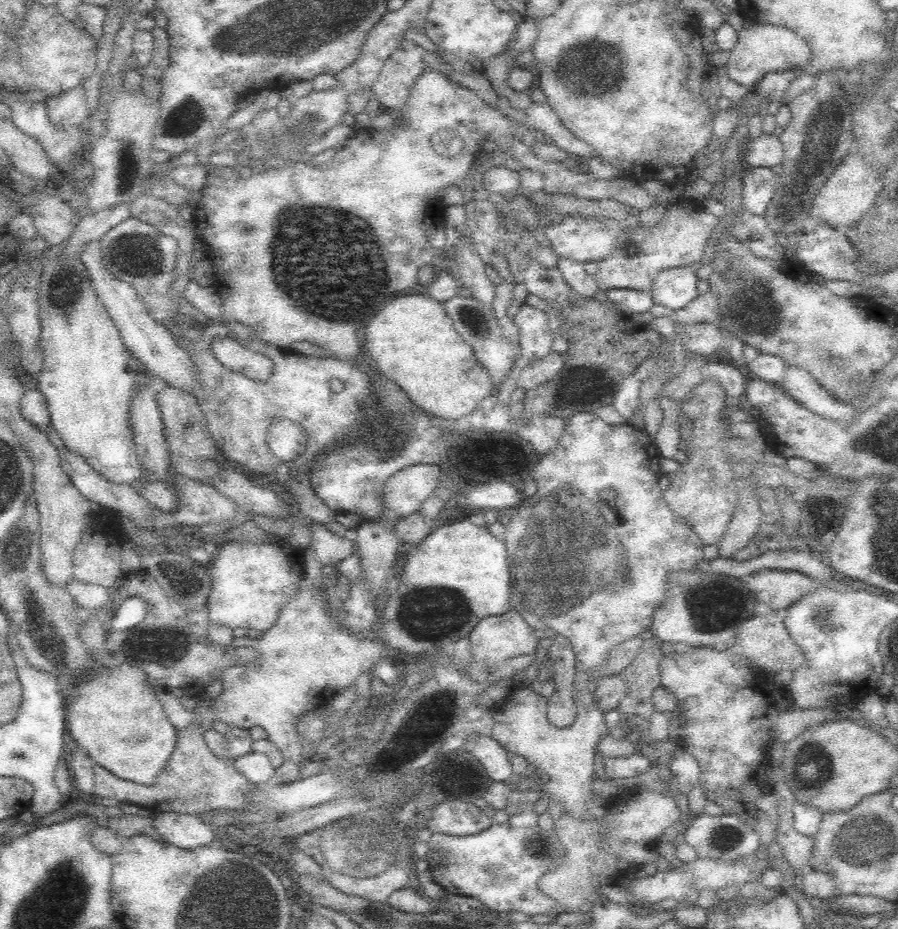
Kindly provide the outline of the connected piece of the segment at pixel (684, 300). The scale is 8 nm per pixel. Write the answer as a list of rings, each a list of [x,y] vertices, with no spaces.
[[[696,262],[696,266],[662,270],[650,288],[654,304],[664,306],[674,314],[674,312],[682,310],[684,306],[688,306],[692,300],[696,300],[700,296],[696,290],[696,284],[698,284],[696,272],[704,264],[706,262]]]

